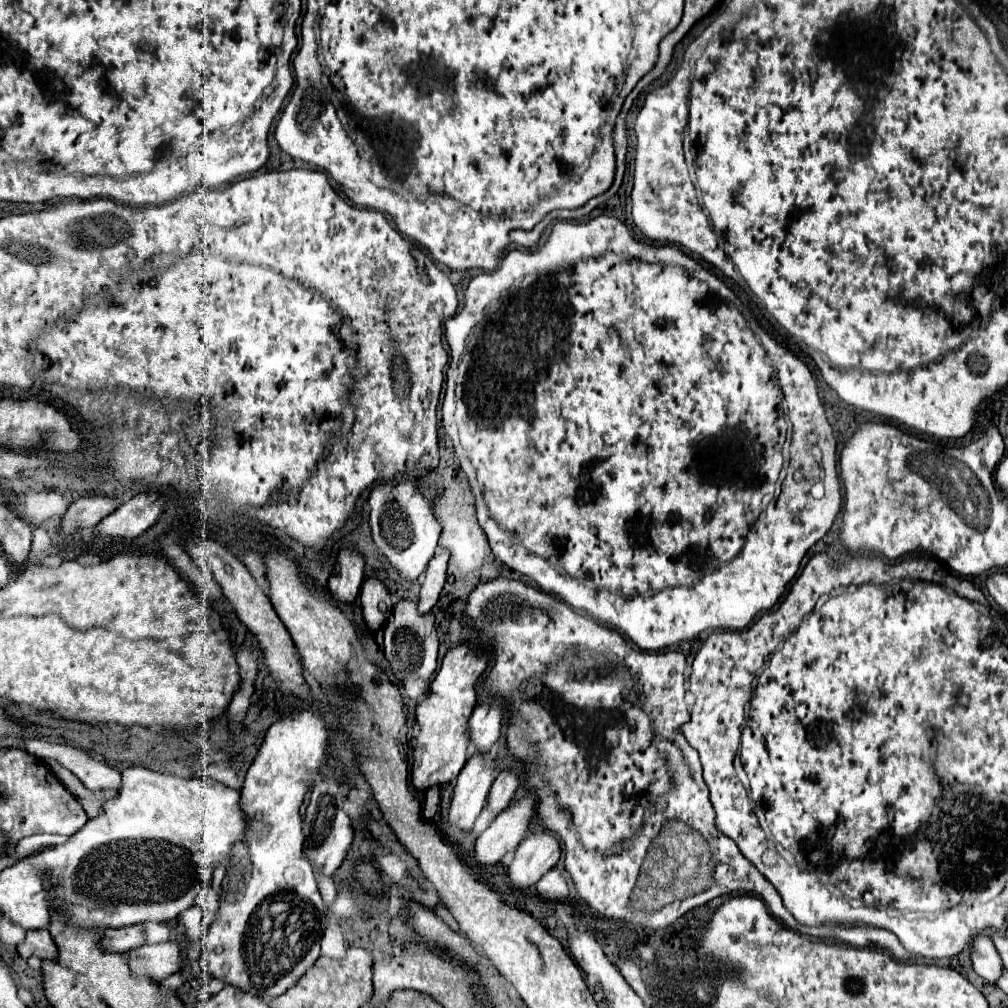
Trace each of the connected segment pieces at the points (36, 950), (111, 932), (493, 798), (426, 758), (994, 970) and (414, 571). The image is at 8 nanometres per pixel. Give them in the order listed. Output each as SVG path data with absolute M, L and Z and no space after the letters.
M30 930L26 940L18 946L18 952L22 958L38 956L42 960L56 960L58 956L58 948L48 930Z
M124 926L124 928L106 928L100 936L100 948L106 952L124 954L144 944L142 926Z
M500 772L490 788L486 804L494 812L494 816L498 816L504 808L508 808L516 790L518 790L518 776L514 772Z
M460 644L446 652L440 672L430 684L426 700L416 706L416 724L420 728L414 744L412 786L426 792L432 786L446 786L458 776L468 758L466 724L476 706L476 682L488 666L488 654L472 644Z
M986 934L974 936L972 948L970 948L970 960L972 968L978 976L982 976L988 982L996 982L1002 974L1002 960L992 944L992 940Z
M398 480L376 486L368 498L368 504L370 528L376 546L406 582L414 582L426 570L430 558L434 556L440 536L440 524L434 518L428 500L416 490L414 482Z

